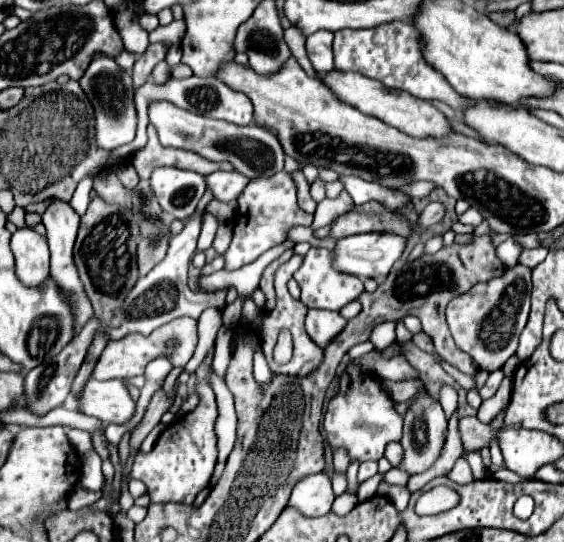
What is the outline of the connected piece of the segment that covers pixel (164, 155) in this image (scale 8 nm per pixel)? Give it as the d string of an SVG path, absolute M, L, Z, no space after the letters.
M148 125L148 143L142 151L136 151L132 155L126 157L126 161L136 169L140 179L150 179L152 171L156 167L178 167L178 169L188 169L188 171L196 171L202 175L210 175L214 171L232 171L232 165L228 165L228 161L222 163L214 163L208 161L192 151L184 151L184 149L174 149L174 147L162 147L158 137L156 137L156 129L152 125Z

